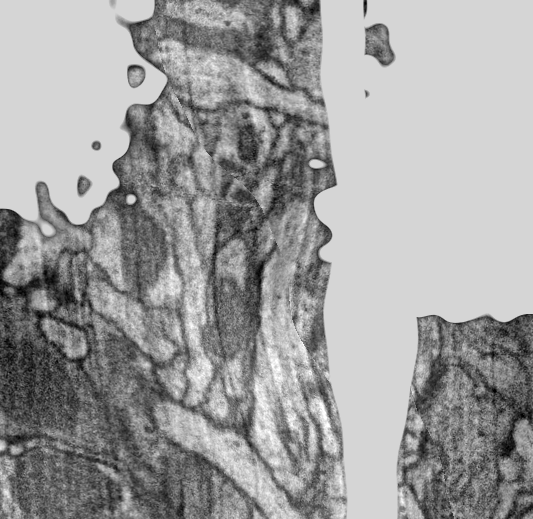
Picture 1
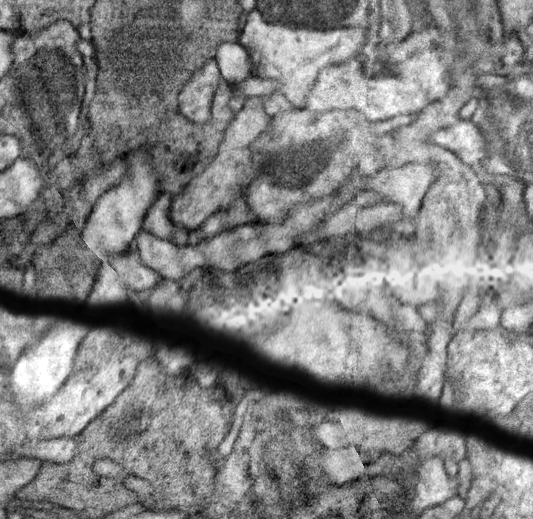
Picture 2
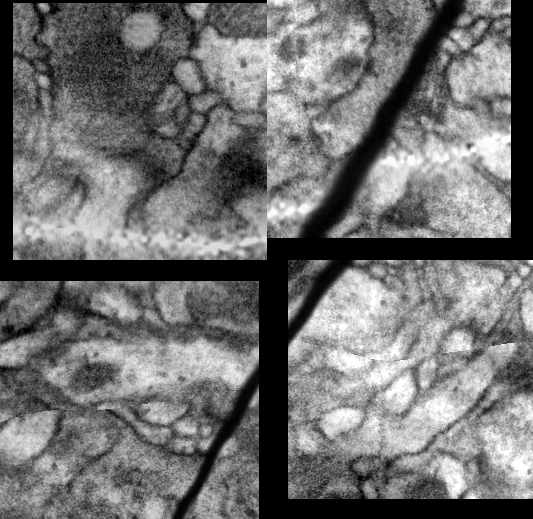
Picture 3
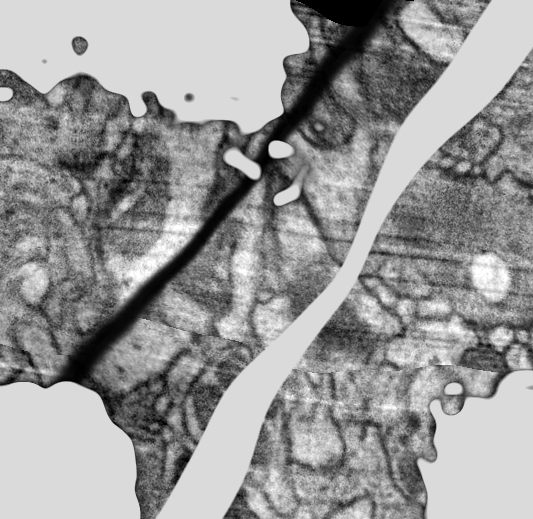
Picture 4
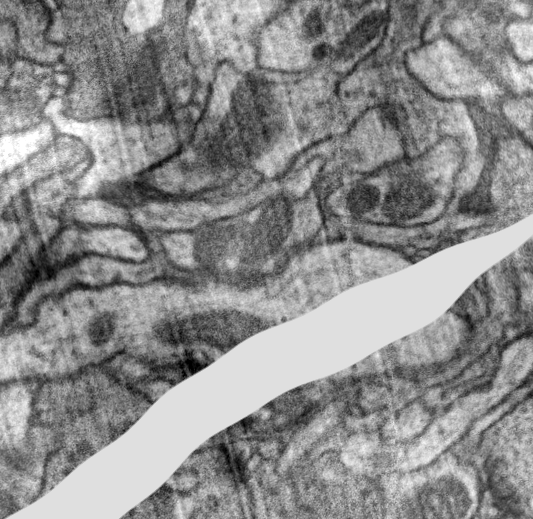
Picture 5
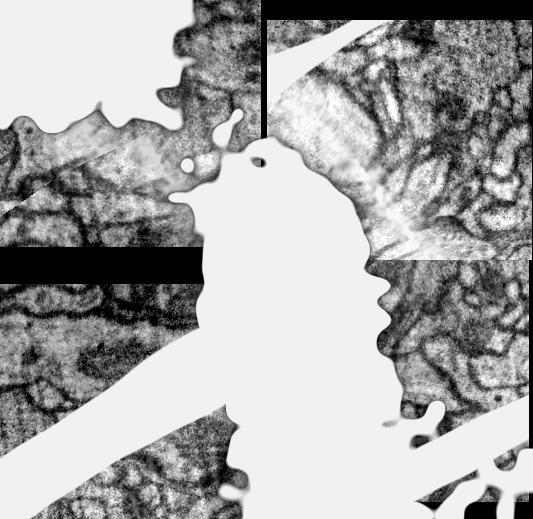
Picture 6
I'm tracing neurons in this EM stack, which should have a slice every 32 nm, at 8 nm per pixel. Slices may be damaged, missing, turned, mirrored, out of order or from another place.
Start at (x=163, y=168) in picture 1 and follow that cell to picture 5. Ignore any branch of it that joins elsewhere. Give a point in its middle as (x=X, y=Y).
(x=375, y=141)

